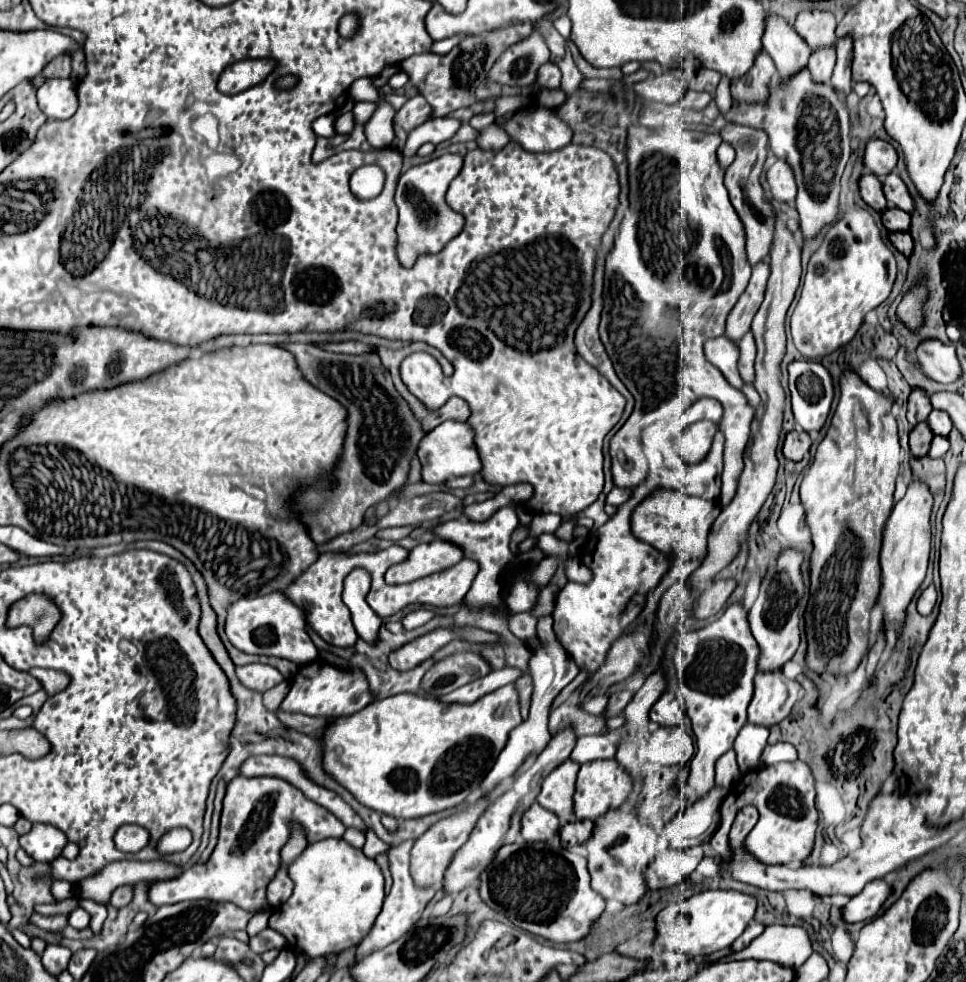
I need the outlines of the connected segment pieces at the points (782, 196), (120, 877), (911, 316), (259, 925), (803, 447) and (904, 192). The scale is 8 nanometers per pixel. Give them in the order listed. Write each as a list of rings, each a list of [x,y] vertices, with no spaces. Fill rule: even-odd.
[[[785,160],[773,162],[773,166],[767,170],[767,184],[771,188],[771,196],[779,202],[795,202],[797,196],[797,184],[793,170],[785,164]]]
[[[121,860],[121,862],[111,862],[93,878],[79,882],[77,892],[81,898],[107,906],[113,890],[121,884],[133,884],[141,880],[163,880],[163,878],[173,878],[177,874],[179,874],[179,868],[165,862]]]
[[[915,286],[911,292],[907,292],[897,308],[897,316],[909,326],[909,328],[919,328],[923,322],[923,312],[921,312],[921,304],[925,302],[925,288]]]
[[[267,912],[255,914],[255,916],[249,920],[249,924],[247,924],[247,934],[259,934],[261,930],[265,930],[269,916],[271,916],[271,914],[267,914]]]
[[[795,428],[785,436],[785,444],[783,444],[785,458],[789,458],[793,462],[799,462],[809,452],[809,448],[811,448],[811,438],[805,430]]]
[[[891,172],[885,182],[883,182],[883,192],[885,192],[885,198],[895,204],[897,208],[905,210],[905,212],[913,212],[915,210],[915,200],[913,196],[909,194],[909,188],[905,186],[905,182],[899,178],[899,174]]]

